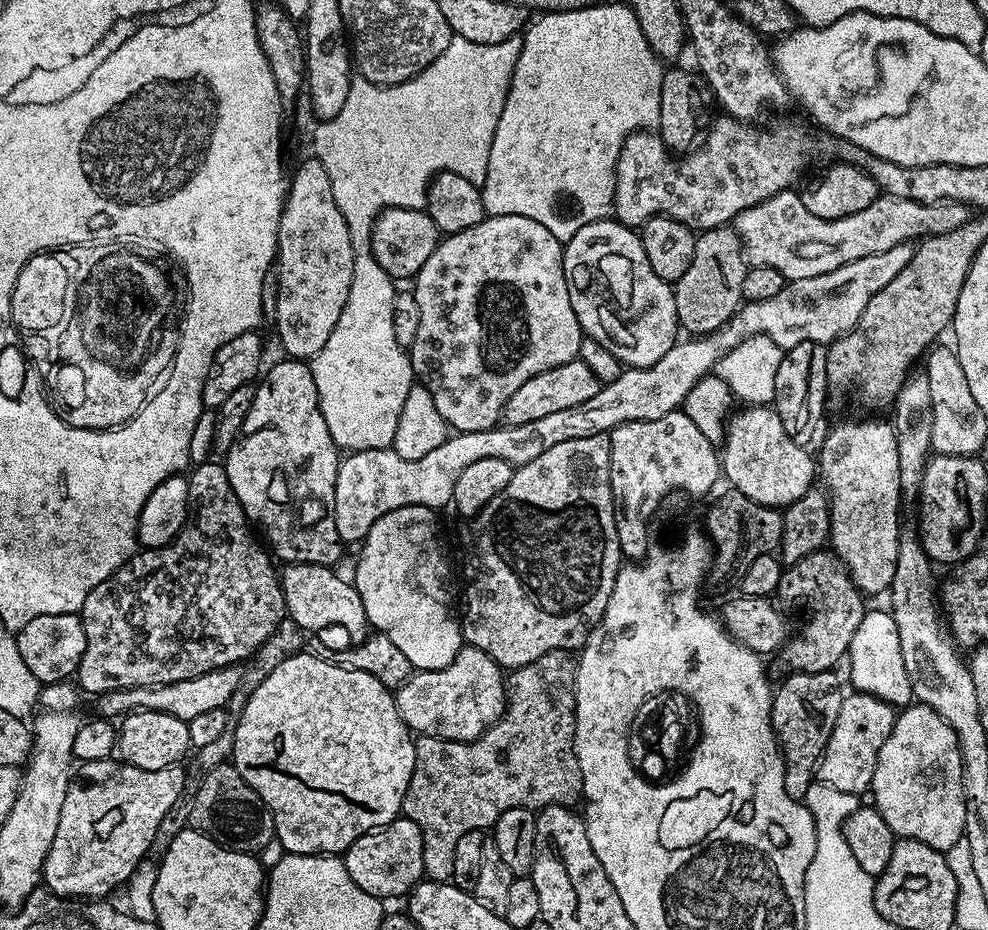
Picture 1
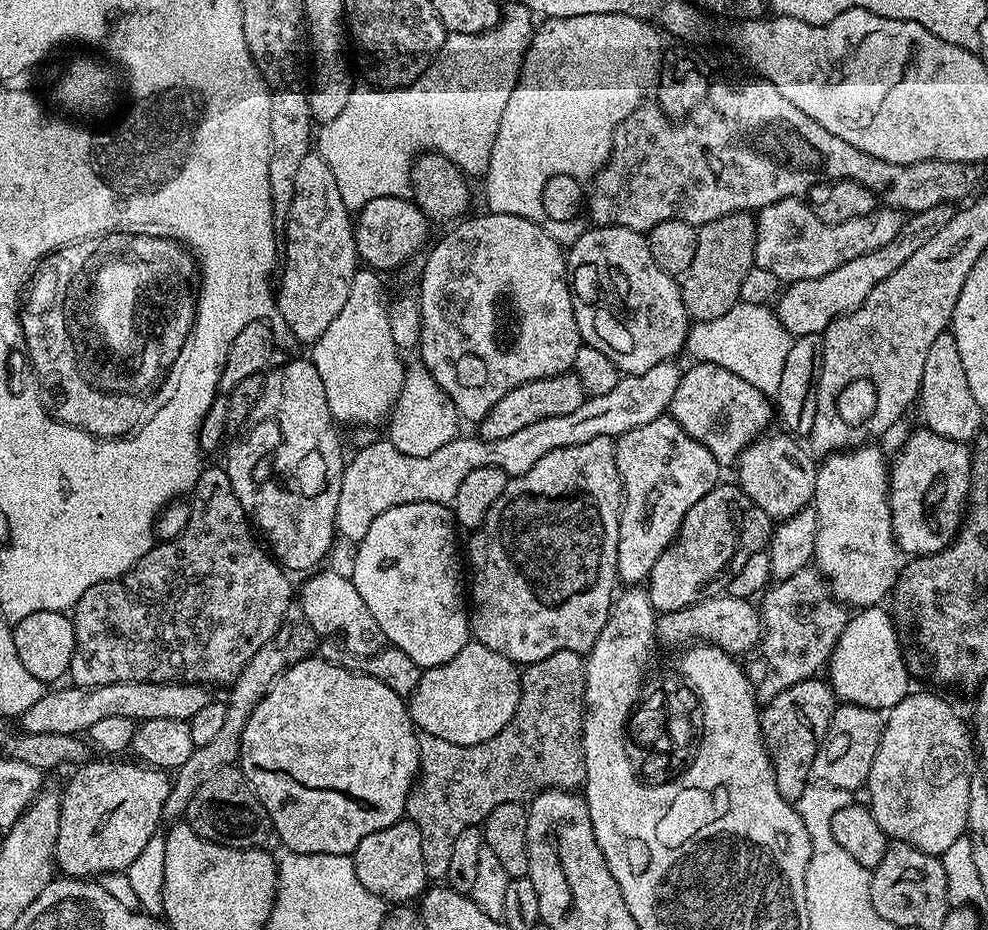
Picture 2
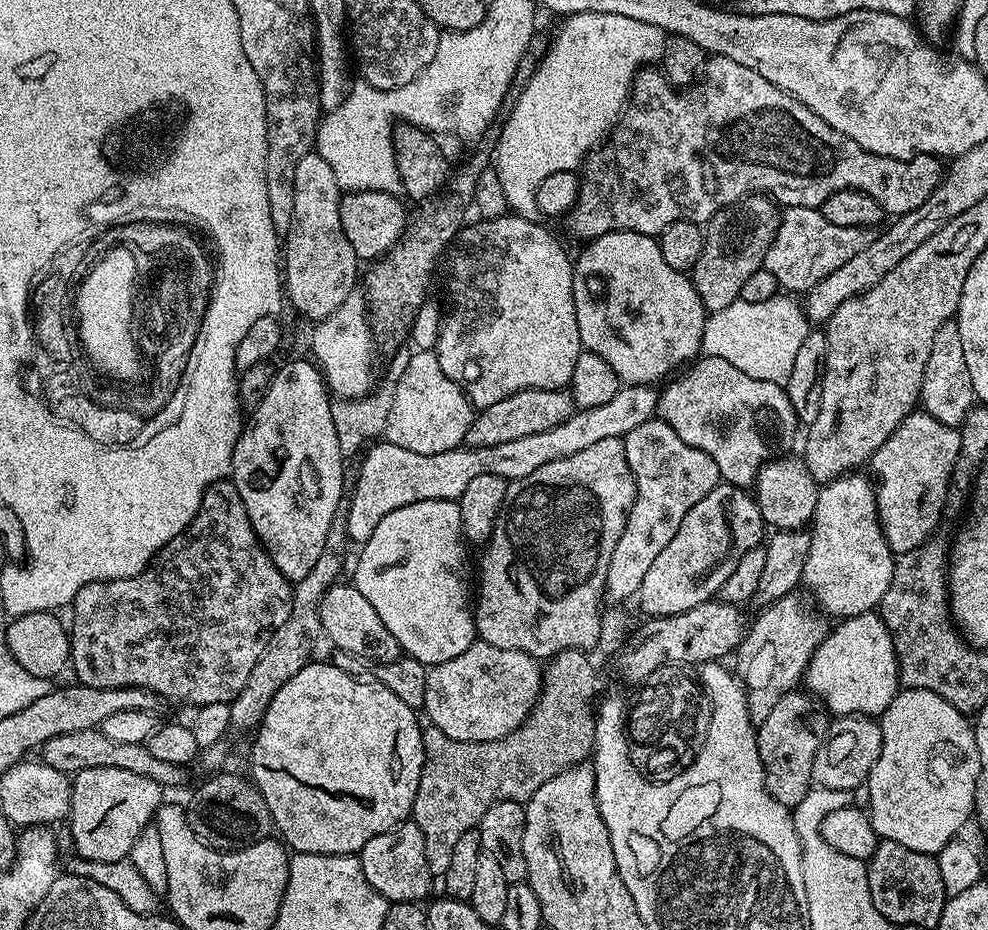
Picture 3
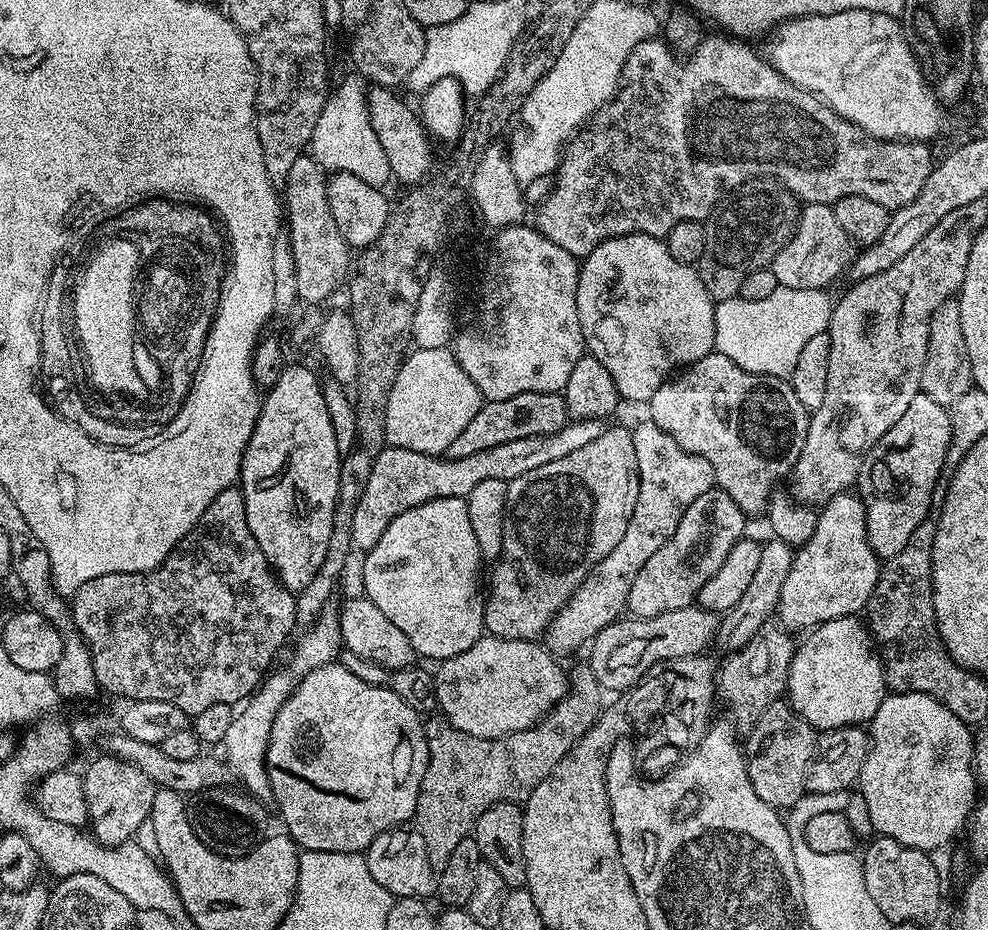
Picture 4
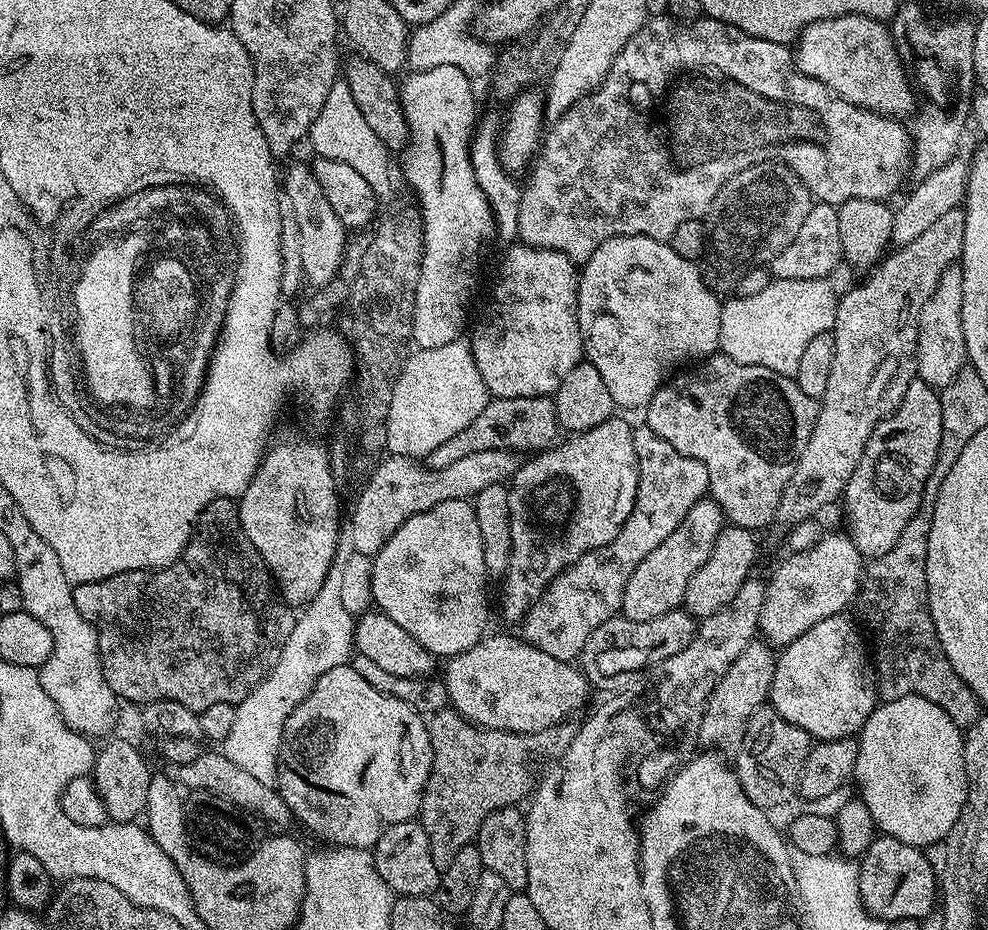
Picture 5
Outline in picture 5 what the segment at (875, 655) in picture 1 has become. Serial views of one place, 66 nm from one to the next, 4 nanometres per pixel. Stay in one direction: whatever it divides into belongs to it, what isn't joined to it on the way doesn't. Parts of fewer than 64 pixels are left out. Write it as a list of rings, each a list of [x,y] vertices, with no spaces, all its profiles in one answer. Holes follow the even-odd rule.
[[[848,614],[822,618],[776,657],[770,707],[786,722],[806,730],[813,741],[855,737],[878,705],[874,665],[858,624],[857,628]]]

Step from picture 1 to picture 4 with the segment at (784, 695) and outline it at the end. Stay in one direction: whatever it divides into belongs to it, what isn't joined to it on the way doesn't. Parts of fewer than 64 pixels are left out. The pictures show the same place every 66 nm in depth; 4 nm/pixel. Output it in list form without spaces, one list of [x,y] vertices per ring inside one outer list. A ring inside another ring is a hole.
[[[778,699],[766,706],[766,710],[762,710],[758,722],[746,736],[746,759],[754,794],[758,794],[758,798],[762,798],[762,802],[766,802],[771,808],[792,808],[794,802],[804,796],[804,779],[817,751],[817,729],[812,728],[806,718],[795,712],[791,704]]]

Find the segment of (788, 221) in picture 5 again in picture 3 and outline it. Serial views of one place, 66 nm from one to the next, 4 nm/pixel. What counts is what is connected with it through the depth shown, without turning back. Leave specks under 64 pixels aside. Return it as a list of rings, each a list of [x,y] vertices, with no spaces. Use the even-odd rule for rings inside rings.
[[[749,194],[734,201],[729,208],[718,210],[706,222],[704,249],[690,273],[692,285],[705,313],[726,310],[730,302],[740,299],[740,287],[750,274],[764,267],[766,250],[780,225],[777,205],[767,195]]]

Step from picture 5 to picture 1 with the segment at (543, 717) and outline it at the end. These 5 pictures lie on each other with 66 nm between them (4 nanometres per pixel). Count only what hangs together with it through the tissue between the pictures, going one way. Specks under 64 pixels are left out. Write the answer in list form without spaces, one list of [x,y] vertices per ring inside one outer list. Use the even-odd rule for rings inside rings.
[[[465,646],[442,670],[413,671],[394,695],[398,714],[413,733],[443,740],[477,740],[504,713],[506,676],[485,652]]]

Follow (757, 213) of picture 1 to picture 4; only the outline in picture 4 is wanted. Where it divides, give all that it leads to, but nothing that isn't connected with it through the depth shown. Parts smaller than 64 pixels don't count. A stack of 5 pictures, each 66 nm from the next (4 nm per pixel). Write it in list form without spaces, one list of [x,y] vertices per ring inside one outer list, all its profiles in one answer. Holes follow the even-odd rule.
[[[804,204],[792,237],[786,242],[786,246],[782,246],[782,250],[778,250],[770,267],[781,288],[827,289],[831,280],[836,280],[843,272],[845,275],[849,271],[853,259],[854,242],[834,218],[831,207],[826,204]]]

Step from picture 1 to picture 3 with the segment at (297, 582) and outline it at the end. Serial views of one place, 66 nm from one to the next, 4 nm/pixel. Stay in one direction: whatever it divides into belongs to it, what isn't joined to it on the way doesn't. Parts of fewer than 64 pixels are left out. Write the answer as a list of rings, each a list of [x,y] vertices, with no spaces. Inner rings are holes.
[[[337,582],[329,586],[320,604],[321,626],[323,635],[333,640],[340,647],[339,651],[345,656],[355,656],[357,661],[371,662],[372,664],[385,664],[400,659],[402,653],[400,643],[386,630],[382,618],[366,598],[356,588],[355,583]]]

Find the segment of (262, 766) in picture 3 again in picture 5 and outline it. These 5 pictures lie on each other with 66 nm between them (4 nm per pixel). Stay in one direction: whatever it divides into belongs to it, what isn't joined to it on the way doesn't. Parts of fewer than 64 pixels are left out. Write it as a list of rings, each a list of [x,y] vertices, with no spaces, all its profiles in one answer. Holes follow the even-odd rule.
[[[346,663],[342,666],[334,666],[334,670],[326,670],[326,674],[322,674],[322,678],[318,678],[318,682],[314,682],[310,694],[306,694],[303,702],[290,714],[284,727],[284,741],[280,743],[280,753],[276,759],[275,789],[286,802],[288,809],[292,811],[298,824],[300,820],[302,827],[309,828],[318,839],[328,843],[325,845],[371,850],[375,848],[378,838],[382,838],[382,834],[386,830],[390,830],[390,826],[398,826],[398,822],[406,822],[419,813],[420,799],[428,781],[431,765],[432,747],[430,746],[425,717],[410,706],[406,706],[406,702],[398,702],[398,698],[390,698],[386,694],[374,690],[374,686],[370,686],[370,682],[366,682],[366,678],[358,675],[358,670],[354,670],[351,663]]]

